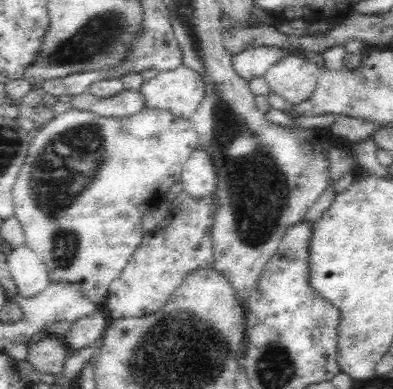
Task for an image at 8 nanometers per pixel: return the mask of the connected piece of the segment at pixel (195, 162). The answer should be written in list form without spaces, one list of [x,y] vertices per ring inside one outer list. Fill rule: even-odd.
[[[195,150],[183,164],[180,180],[187,196],[199,200],[212,195],[216,187],[215,169],[209,157]]]

